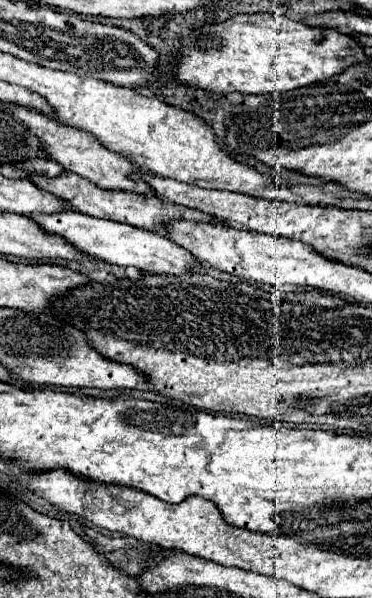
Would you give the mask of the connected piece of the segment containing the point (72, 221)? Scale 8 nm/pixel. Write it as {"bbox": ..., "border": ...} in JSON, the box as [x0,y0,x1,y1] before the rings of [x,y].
{"bbox":[33,211,199,275],"border":[[[63,211],[55,215],[33,215],[33,221],[37,221],[47,233],[57,233],[63,239],[67,239],[71,245],[81,249],[83,253],[97,257],[105,263],[121,265],[121,267],[137,267],[145,273],[153,275],[185,275],[195,269],[199,263],[185,251],[183,247],[175,247],[175,243],[167,235],[159,235],[153,231],[145,231],[133,225],[123,225],[117,221],[107,221],[107,219],[97,219],[97,217],[87,217],[77,211]]]}

